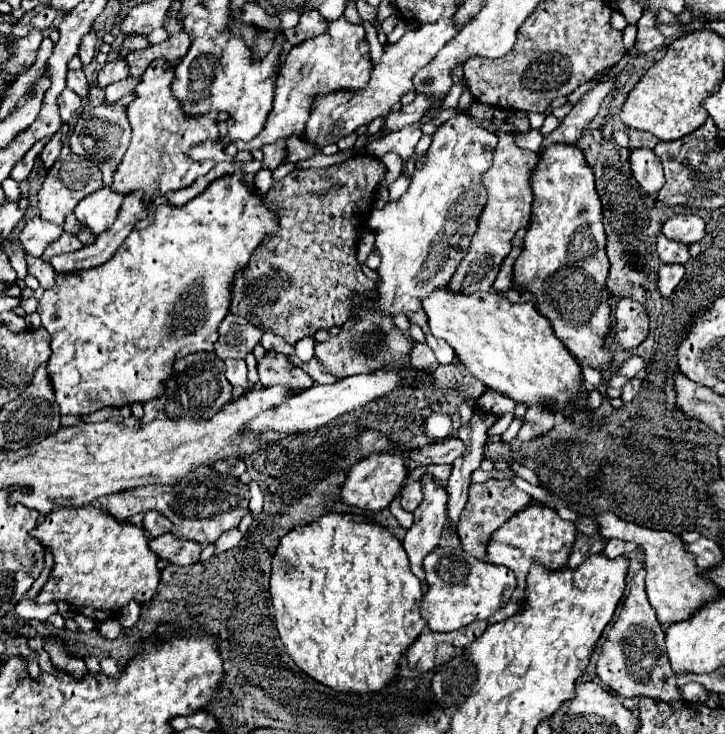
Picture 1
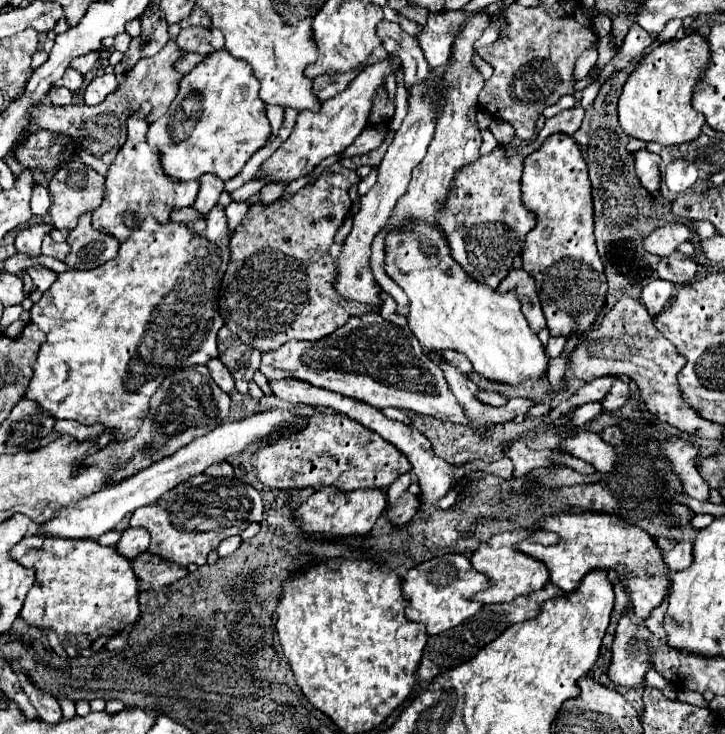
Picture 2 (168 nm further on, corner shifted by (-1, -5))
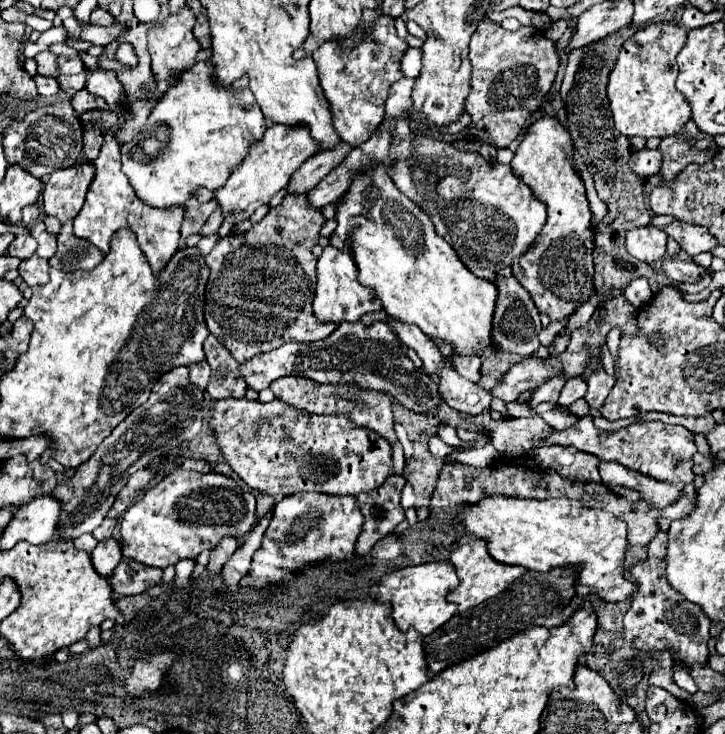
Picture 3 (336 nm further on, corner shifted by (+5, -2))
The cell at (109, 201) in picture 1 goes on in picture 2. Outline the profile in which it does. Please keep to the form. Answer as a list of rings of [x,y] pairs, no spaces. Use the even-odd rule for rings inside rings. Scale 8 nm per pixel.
[[[84,213],[78,217],[78,225],[68,235],[68,245],[72,247],[66,257],[66,265],[72,269],[92,269],[114,259],[120,241],[110,233],[92,227],[92,215]]]

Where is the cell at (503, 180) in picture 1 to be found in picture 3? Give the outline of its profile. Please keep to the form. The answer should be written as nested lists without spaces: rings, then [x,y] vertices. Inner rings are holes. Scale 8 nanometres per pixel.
[[[398,118],[388,150],[388,174],[396,188],[414,200],[442,236],[478,278],[494,280],[496,272],[522,256],[542,224],[546,204],[520,182],[510,166],[484,160],[478,152],[460,152],[450,142],[426,140],[412,132],[408,118]]]

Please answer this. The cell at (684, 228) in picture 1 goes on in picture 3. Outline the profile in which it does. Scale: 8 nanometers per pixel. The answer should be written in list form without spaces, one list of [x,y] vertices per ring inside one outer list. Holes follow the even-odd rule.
[[[656,226],[632,228],[626,232],[626,250],[640,262],[656,264],[666,256],[668,236]]]

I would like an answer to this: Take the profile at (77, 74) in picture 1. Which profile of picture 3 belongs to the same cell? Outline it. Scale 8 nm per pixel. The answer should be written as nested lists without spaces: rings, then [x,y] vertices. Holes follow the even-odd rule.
[[[44,50],[44,52],[40,52],[40,54],[36,54],[36,64],[38,64],[38,74],[44,74],[44,76],[58,76],[58,72],[56,72],[56,56],[52,54],[52,52],[48,52],[48,50]]]

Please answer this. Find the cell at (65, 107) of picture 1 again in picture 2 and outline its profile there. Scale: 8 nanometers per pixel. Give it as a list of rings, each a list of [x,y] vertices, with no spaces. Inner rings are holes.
[[[54,87],[48,93],[52,105],[72,105],[72,93],[66,87]]]

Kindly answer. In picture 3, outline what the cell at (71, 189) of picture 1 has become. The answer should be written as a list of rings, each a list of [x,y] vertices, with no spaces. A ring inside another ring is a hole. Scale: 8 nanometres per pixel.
[[[82,162],[70,168],[62,168],[44,184],[42,202],[46,214],[56,216],[60,222],[74,220],[74,216],[82,208],[82,200],[86,198],[86,188],[94,178],[94,164]]]

